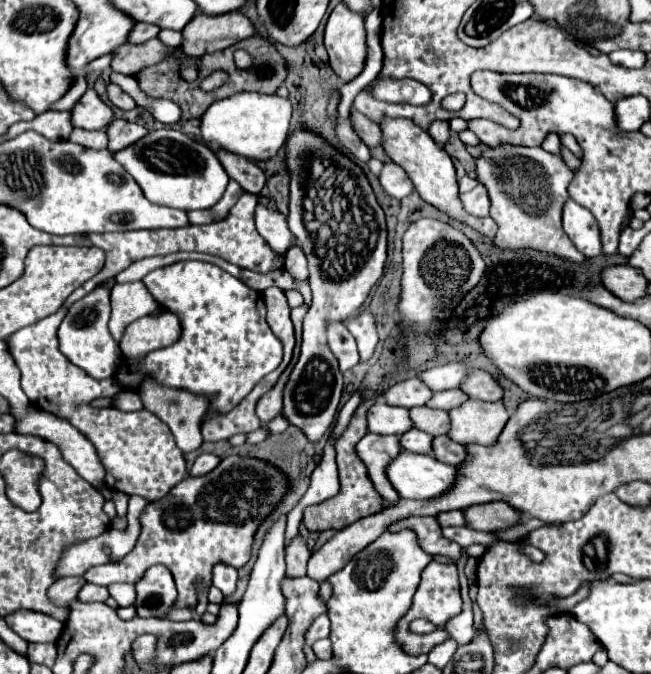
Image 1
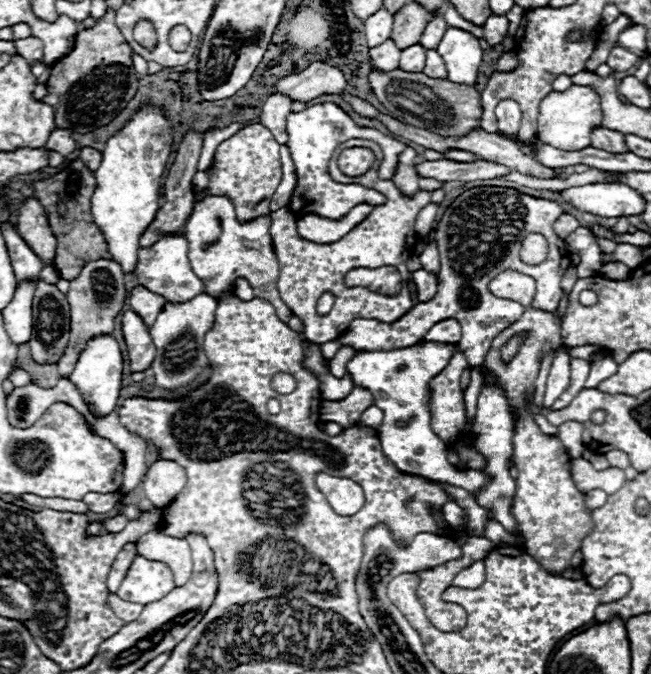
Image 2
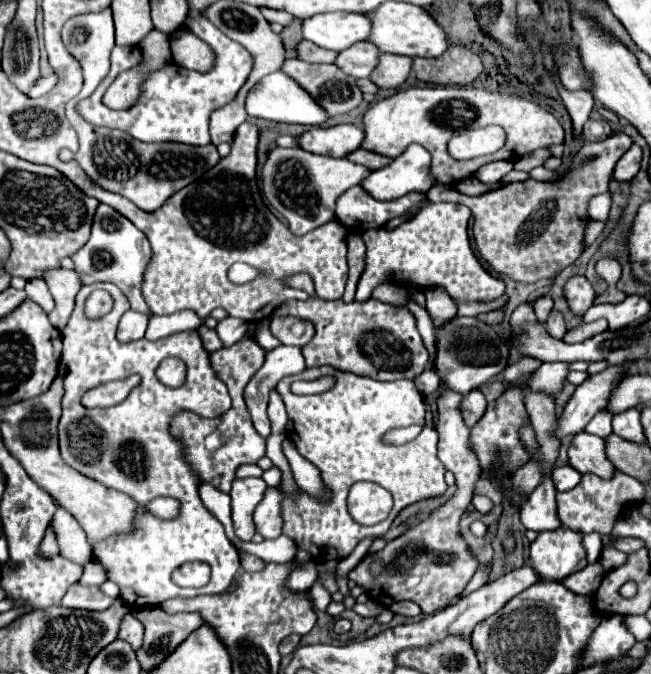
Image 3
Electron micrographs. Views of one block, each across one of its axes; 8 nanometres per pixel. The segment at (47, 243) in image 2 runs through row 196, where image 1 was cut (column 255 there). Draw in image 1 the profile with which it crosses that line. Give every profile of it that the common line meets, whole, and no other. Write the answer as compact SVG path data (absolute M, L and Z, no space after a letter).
M232 12L222 16L198 14L182 30L182 34L184 34L182 42L184 52L192 56L202 56L234 46L236 42L256 34L256 30L242 12Z

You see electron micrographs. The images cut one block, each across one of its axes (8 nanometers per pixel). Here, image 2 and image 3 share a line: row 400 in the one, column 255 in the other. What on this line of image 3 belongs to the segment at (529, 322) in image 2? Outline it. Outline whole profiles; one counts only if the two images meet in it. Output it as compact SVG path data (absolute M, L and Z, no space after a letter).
M268 488L264 500L256 506L254 512L256 532L264 538L278 538L282 534L282 494L278 488Z

